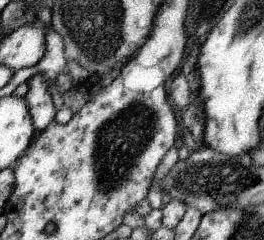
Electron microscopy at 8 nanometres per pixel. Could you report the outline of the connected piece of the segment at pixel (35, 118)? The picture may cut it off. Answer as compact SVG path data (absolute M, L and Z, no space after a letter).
M37 74L28 80L29 92L25 95L35 131L43 132L55 120L56 108L52 101L47 78Z

